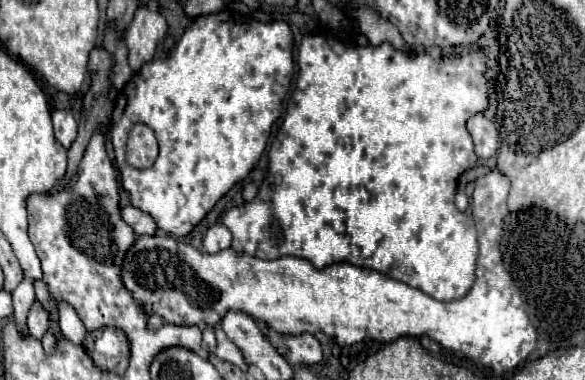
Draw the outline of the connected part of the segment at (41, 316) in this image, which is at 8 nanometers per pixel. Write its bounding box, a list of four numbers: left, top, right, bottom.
[26,302,48,340]

